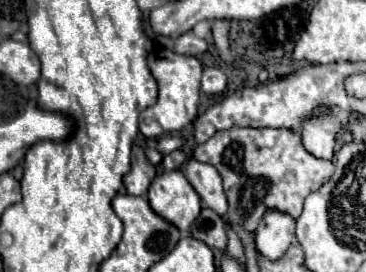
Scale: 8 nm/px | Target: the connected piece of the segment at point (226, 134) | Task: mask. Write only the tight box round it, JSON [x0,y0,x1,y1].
[194,127,334,231]

